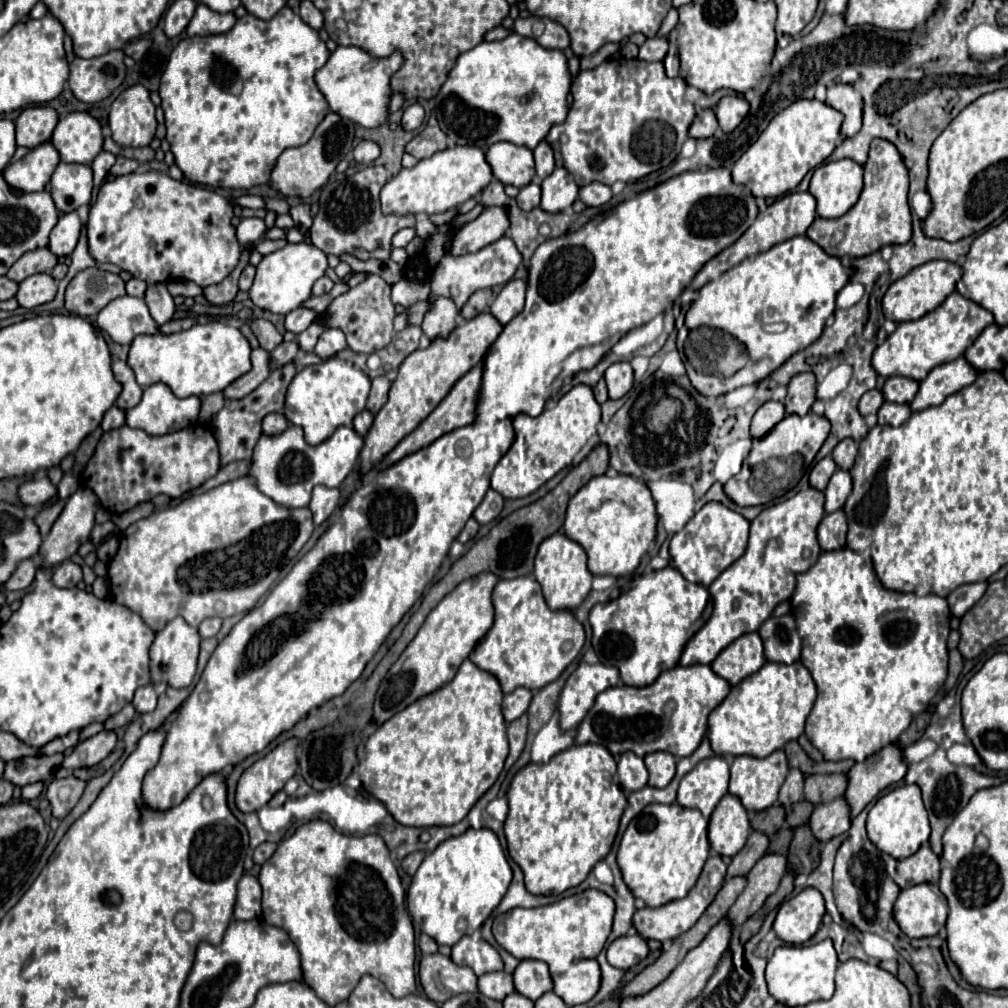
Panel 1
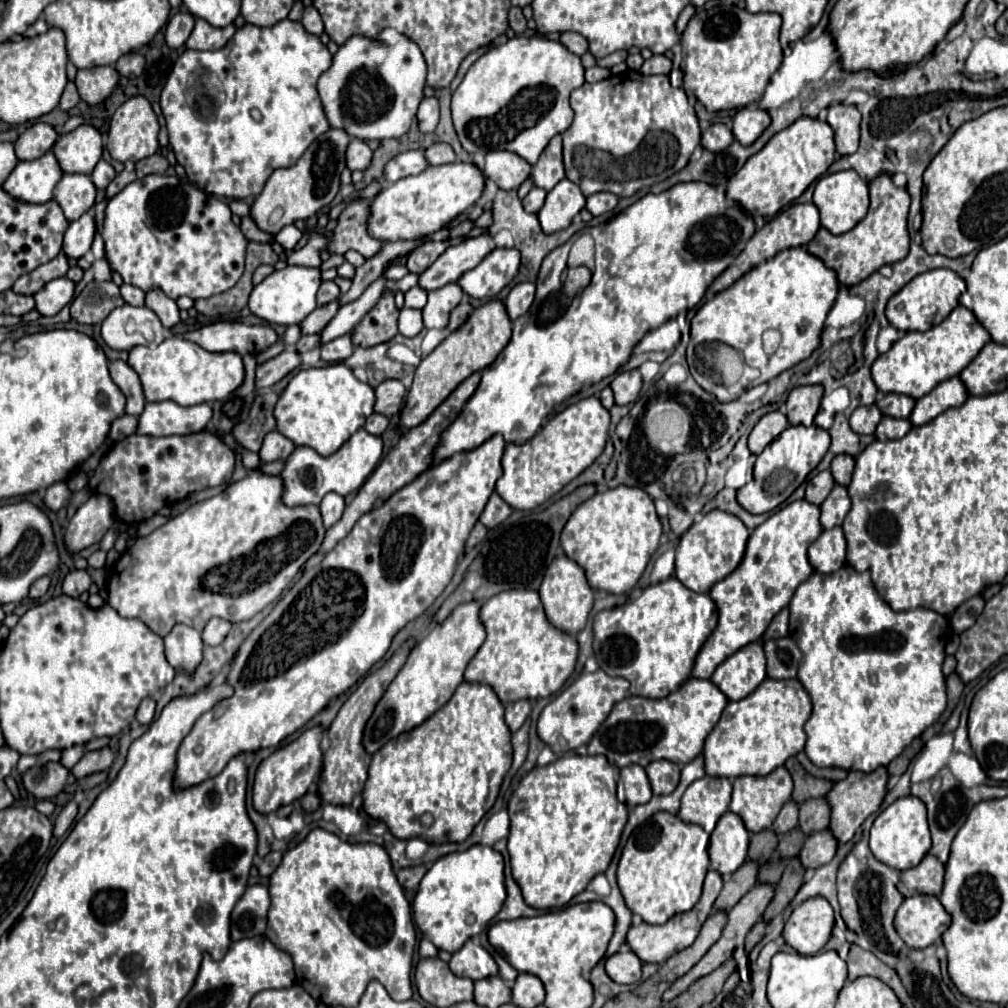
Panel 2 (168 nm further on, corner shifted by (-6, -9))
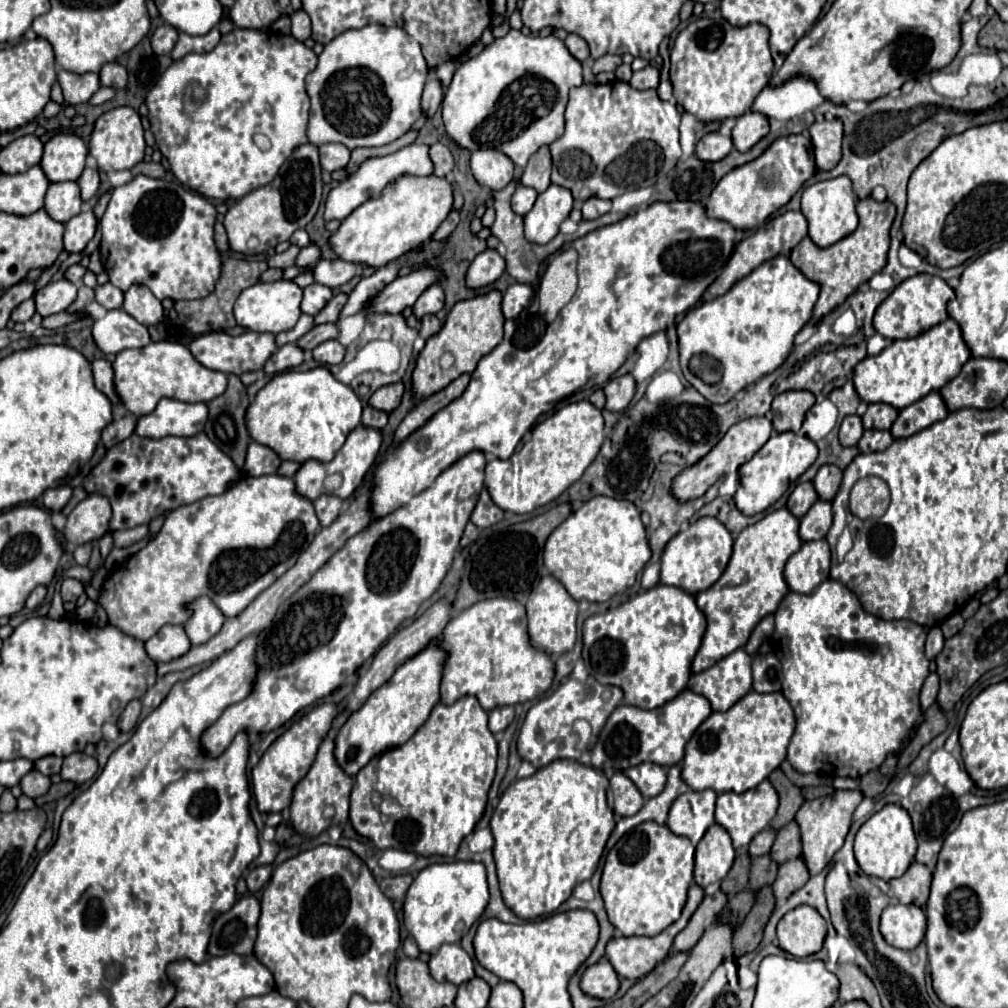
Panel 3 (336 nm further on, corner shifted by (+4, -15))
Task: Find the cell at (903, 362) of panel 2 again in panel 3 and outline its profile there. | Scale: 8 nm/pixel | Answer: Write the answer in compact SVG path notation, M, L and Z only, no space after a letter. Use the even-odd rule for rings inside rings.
M948 317L926 333L912 339L892 341L882 353L860 361L854 369L854 387L866 403L888 403L896 409L904 409L930 391L940 391L960 373L968 359L970 349L962 339L962 331L958 323Z

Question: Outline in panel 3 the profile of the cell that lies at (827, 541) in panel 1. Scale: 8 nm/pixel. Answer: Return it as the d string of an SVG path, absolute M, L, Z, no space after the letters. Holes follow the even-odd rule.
M826 539L806 541L800 551L794 553L784 569L790 591L810 593L824 579L830 577L830 547Z

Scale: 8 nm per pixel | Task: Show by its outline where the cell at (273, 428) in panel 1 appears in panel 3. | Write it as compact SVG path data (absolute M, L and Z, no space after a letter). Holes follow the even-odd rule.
M254 441L248 445L248 455L244 463L246 475L252 475L252 477L270 475L270 473L276 473L278 467L280 467L280 457L270 447L264 447Z

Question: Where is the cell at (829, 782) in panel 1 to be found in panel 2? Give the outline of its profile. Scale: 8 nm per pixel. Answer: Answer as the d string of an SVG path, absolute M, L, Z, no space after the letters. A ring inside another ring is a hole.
M810 799L800 805L798 827L804 835L828 829L828 823L830 823L830 807L826 799Z

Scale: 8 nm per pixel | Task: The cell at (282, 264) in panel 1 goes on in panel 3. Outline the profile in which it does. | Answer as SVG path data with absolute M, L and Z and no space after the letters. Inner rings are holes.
M280 279L276 283L256 283L240 293L240 297L234 303L234 317L236 323L250 329L250 331L268 331L268 333L282 333L296 325L300 319L300 301L302 301L302 289L288 279Z

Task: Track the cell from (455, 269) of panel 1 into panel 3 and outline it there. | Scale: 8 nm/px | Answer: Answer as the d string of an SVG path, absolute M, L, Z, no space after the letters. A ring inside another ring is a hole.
M486 249L470 263L466 273L466 287L480 289L492 285L506 269L506 261L498 255L496 249Z

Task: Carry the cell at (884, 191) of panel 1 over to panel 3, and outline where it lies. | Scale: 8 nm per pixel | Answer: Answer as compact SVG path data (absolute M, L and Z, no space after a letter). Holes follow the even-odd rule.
M874 197L860 199L856 205L860 223L854 233L846 235L838 243L830 247L818 247L810 237L802 239L790 255L790 261L810 279L820 283L820 297L814 307L812 321L820 321L834 307L844 303L848 295L852 295L864 281L884 269L888 263L888 247L890 247L890 227L896 217L896 207L890 201L876 201Z

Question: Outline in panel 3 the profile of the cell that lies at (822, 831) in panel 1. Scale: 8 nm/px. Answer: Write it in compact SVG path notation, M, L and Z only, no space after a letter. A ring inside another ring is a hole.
M802 855L796 859L788 859L788 863L782 863L778 869L778 877L772 885L776 901L792 895L796 889L806 885L808 879L810 879L810 873Z

